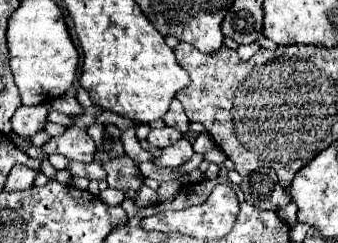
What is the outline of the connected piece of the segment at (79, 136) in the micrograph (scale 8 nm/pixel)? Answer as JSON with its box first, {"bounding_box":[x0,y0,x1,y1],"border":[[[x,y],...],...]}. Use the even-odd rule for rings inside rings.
{"bounding_box":[43,105,103,163],"border":[[[91,105],[91,107],[83,109],[81,115],[75,115],[75,117],[73,117],[73,125],[69,125],[63,135],[51,137],[51,139],[43,145],[45,155],[59,153],[59,155],[65,155],[67,159],[73,159],[73,161],[91,163],[97,145],[95,145],[95,141],[89,137],[87,127],[93,125],[101,113],[103,113],[103,109],[97,107],[97,105]]]}

